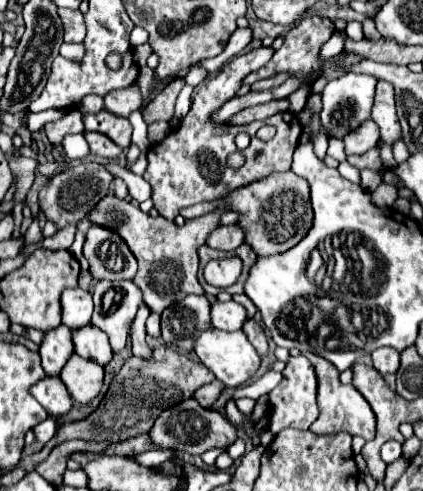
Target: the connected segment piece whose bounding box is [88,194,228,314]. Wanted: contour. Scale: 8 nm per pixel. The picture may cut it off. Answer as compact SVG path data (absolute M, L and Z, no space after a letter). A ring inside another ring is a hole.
M108 194L104 200L98 202L88 218L94 224L106 224L108 228L116 228L116 232L126 240L138 260L138 274L134 276L134 284L142 290L144 304L150 308L150 312L162 314L168 306L182 302L188 294L204 294L198 282L198 248L206 242L210 232L220 226L220 218L226 212L228 208L222 206L206 216L186 220L184 226L176 226L164 216L152 218L150 214L142 212L138 204Z

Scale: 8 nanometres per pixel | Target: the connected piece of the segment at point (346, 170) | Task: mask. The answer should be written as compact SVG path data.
M348 161L341 162L338 166L340 174L353 183L360 183L360 171L352 166Z

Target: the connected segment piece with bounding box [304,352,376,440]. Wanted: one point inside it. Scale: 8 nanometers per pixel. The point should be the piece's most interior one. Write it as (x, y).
(342, 408)

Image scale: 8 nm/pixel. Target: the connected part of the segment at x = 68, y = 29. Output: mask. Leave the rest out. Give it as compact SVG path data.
M58 8L60 20L64 24L64 42L82 42L86 38L86 26L80 10Z

